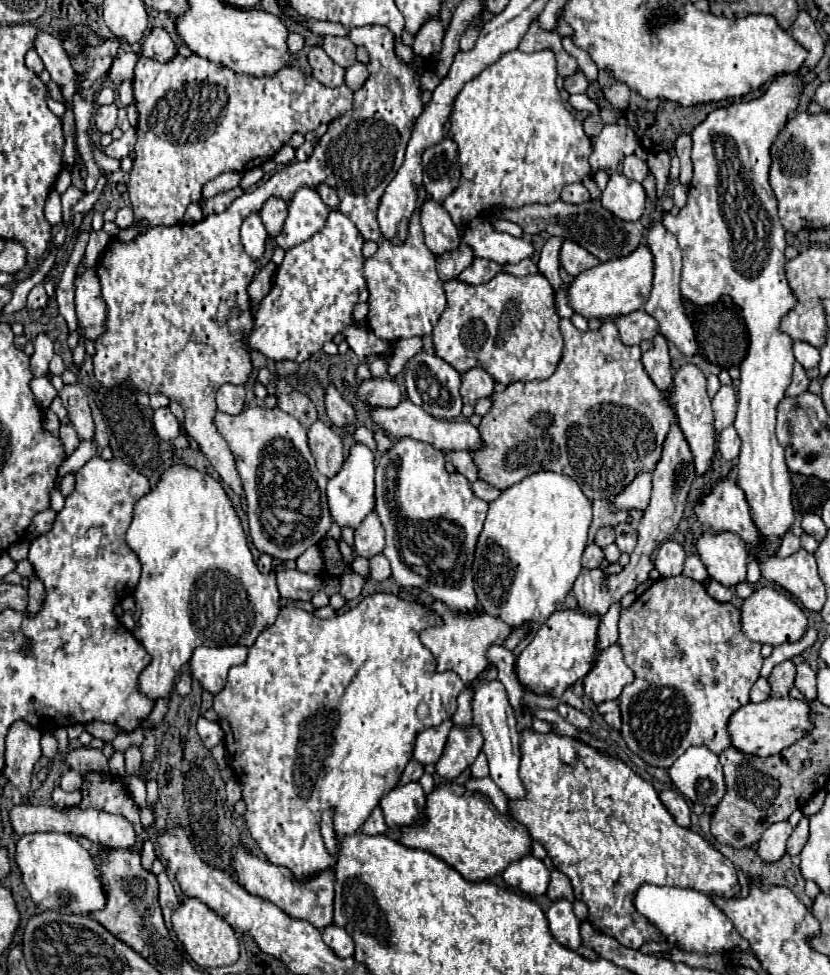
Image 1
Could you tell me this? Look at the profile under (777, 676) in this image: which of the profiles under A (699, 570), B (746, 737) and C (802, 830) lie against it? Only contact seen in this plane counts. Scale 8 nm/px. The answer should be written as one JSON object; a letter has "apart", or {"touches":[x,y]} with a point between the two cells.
{"A":"apart","B":{"touches":[779,696]},"C":"apart"}

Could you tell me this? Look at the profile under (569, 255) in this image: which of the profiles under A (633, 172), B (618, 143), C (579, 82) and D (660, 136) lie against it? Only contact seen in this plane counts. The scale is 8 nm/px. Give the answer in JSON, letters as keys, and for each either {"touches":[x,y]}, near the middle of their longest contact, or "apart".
{"A":"apart","B":"apart","C":"apart","D":"apart"}

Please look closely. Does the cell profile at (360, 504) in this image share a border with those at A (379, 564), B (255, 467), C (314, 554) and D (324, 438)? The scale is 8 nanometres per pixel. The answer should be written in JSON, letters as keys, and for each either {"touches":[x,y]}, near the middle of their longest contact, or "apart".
{"A":"apart","B":{"touches":[327,501]},"C":"apart","D":{"touches":[339,469]}}

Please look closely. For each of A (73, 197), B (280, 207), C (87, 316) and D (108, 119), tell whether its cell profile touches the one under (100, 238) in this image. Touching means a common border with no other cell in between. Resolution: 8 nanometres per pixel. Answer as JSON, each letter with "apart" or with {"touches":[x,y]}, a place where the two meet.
{"A":"apart","B":"apart","C":{"touches":[84,271]},"D":"apart"}

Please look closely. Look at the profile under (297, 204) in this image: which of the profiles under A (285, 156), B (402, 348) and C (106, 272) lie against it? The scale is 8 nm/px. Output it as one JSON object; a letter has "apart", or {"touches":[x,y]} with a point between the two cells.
{"A":"apart","B":"apart","C":{"touches":[299,189]}}

